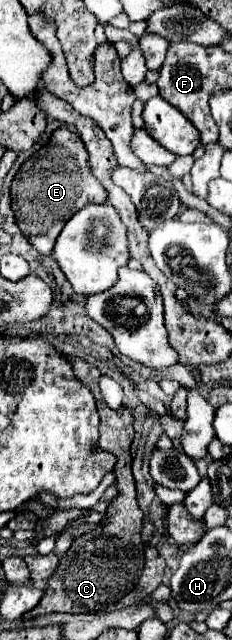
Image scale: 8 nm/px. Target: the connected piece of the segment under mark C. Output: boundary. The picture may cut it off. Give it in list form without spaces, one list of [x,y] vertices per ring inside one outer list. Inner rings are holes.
[[[96,394],[96,404],[100,412],[98,446],[116,456],[114,476],[116,476],[118,494],[110,502],[100,526],[76,538],[70,550],[66,552],[66,556],[60,558],[58,568],[48,580],[48,588],[42,600],[38,602],[38,606],[34,606],[34,610],[24,614],[24,620],[36,618],[48,612],[102,612],[108,606],[122,600],[128,592],[132,592],[144,570],[144,546],[140,536],[142,510],[138,508],[138,502],[136,502],[134,478],[130,470],[130,464],[132,464],[130,444],[134,438],[134,428],[132,428],[134,418],[126,408],[124,412],[112,412],[100,394]]]

